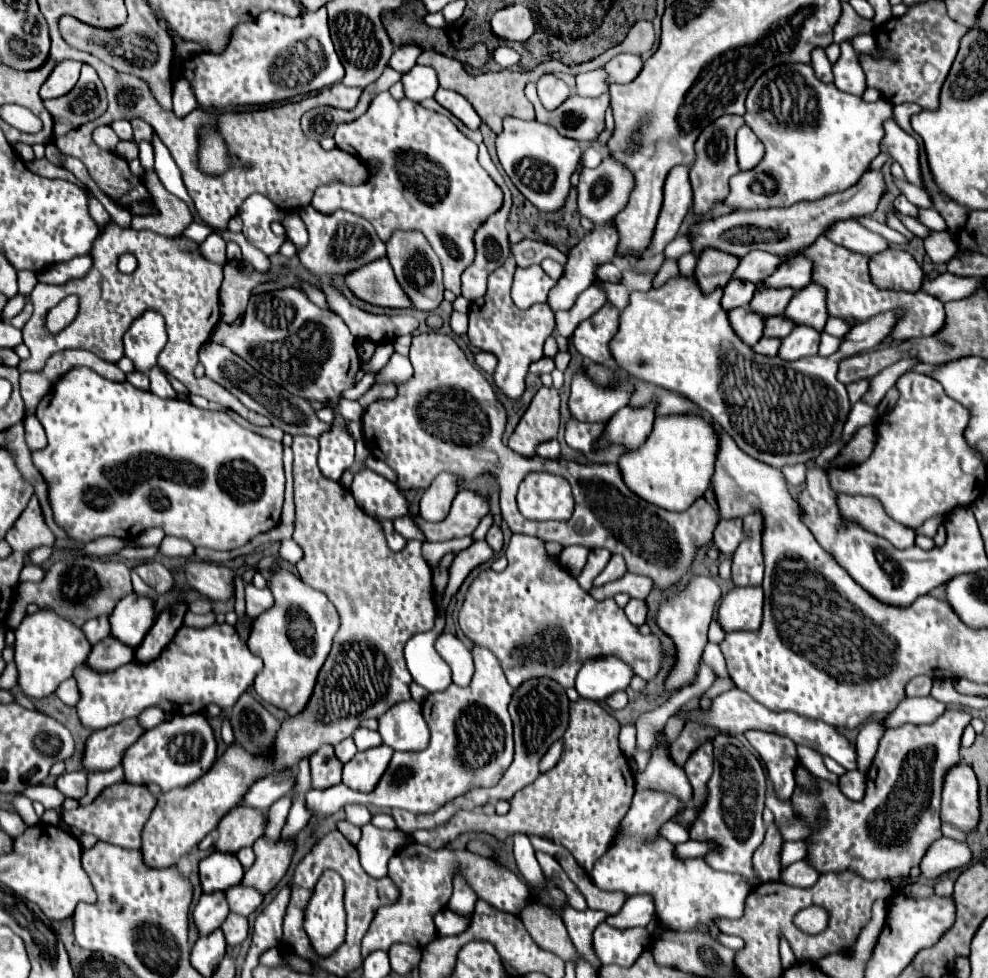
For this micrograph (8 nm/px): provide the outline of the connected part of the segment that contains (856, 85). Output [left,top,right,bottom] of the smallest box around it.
[833,42,867,96]

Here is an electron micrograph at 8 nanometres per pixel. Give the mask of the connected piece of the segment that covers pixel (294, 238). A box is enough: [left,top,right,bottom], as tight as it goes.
[282,214,309,248]

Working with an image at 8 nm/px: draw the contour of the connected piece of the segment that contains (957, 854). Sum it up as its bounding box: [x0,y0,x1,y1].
[921,838,971,880]

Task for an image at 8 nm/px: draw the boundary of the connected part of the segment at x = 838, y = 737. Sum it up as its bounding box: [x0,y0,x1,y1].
[689,688,857,770]

